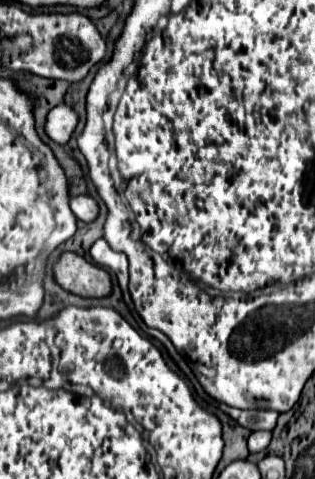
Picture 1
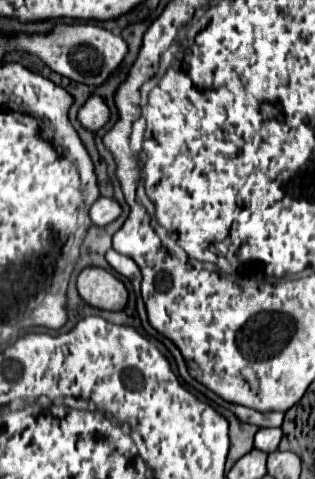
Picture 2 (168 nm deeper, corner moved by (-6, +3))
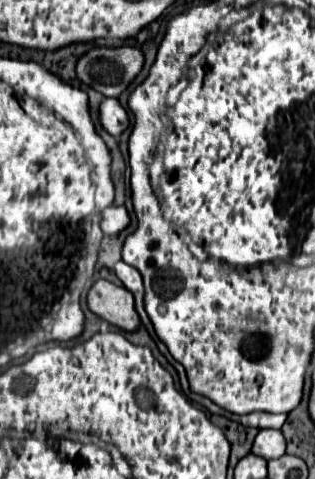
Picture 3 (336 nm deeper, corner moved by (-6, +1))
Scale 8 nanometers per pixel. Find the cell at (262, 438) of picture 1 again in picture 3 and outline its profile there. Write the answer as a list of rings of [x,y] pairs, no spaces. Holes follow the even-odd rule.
[[[259,430],[251,452],[259,454],[265,460],[283,456],[285,454],[285,438],[283,438],[281,430]]]

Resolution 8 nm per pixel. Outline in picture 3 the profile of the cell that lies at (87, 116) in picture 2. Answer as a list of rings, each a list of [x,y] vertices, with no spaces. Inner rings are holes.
[[[105,98],[105,100],[101,102],[99,118],[101,118],[101,126],[103,126],[111,136],[119,136],[119,134],[129,126],[127,112],[125,112],[125,108],[119,104],[119,100],[115,100],[115,98]]]

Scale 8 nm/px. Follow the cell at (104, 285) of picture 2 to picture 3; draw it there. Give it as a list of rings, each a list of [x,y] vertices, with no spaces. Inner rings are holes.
[[[99,278],[89,294],[87,294],[87,306],[93,314],[107,320],[109,324],[119,326],[121,330],[137,330],[139,316],[135,312],[133,296],[123,288],[109,280]]]

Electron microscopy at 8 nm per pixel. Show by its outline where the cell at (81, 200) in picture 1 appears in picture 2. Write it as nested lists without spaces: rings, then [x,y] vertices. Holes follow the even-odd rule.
[[[99,198],[93,206],[91,206],[91,220],[95,226],[107,226],[113,220],[117,220],[121,216],[123,208],[119,206],[117,200],[111,198]]]

